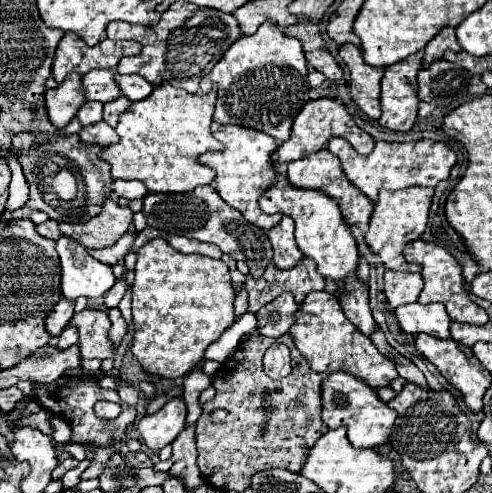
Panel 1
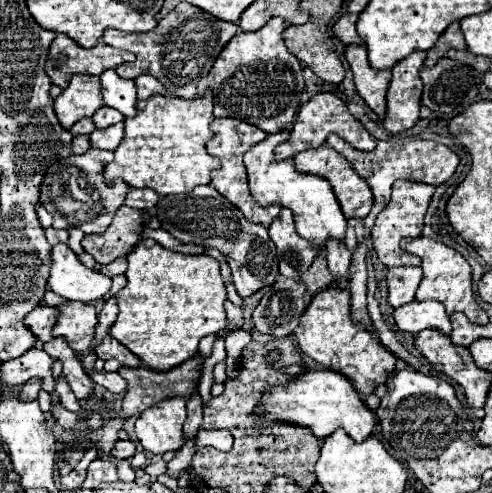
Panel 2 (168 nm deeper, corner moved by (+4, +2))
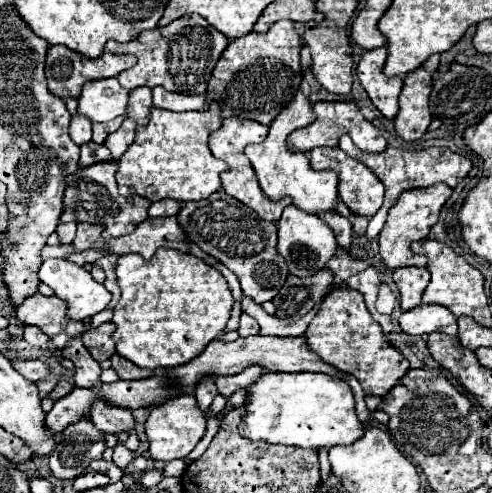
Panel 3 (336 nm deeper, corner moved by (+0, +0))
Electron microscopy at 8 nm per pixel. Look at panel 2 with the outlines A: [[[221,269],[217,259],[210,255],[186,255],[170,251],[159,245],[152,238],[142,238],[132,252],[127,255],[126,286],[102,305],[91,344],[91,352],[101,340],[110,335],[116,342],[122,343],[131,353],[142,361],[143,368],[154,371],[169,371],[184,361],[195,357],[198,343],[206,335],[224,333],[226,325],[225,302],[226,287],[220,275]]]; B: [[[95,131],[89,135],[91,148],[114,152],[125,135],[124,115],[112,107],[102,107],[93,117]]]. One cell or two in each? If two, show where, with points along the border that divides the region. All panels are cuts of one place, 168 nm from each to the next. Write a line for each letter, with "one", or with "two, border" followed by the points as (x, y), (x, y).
A: two, border (115, 296), (118, 311), (108, 331), (109, 334)
B: two, border (123, 121), (119, 120), (104, 128), (95, 129)

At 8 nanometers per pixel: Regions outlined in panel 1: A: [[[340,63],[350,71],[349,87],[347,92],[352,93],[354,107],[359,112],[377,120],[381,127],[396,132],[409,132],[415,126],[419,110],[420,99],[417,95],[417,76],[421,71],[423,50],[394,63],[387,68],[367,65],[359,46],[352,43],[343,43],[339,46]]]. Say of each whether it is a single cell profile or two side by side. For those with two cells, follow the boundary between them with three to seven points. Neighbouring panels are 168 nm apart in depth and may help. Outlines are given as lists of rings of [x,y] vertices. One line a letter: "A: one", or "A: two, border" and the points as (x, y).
A: two, border (385, 68), (380, 80), (380, 114), (377, 120)

